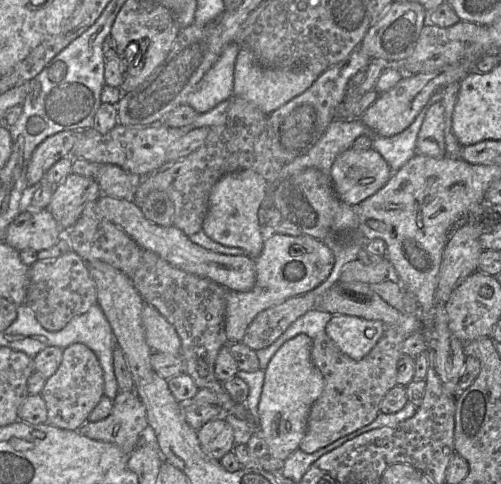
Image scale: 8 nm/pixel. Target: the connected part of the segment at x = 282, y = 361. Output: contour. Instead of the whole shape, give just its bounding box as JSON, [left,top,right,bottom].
[258,334,324,461]

